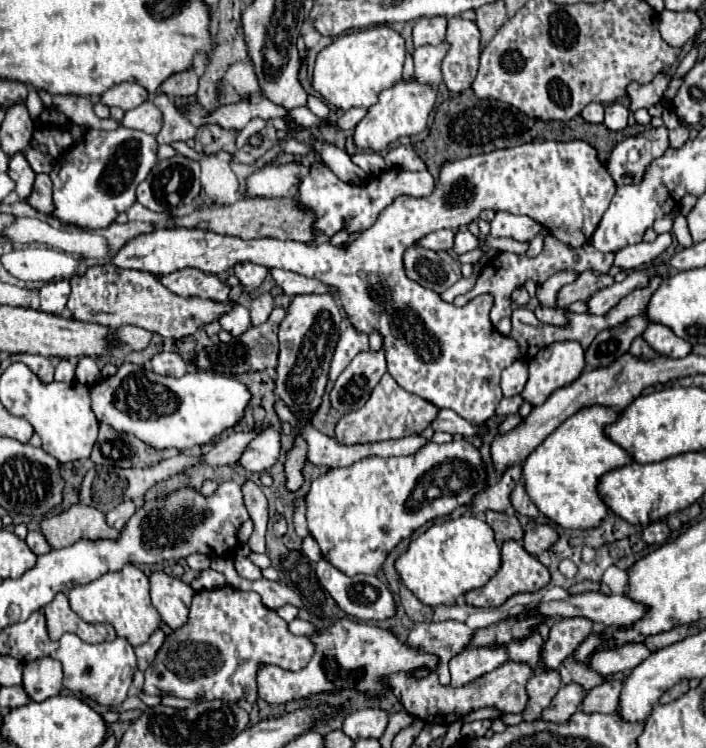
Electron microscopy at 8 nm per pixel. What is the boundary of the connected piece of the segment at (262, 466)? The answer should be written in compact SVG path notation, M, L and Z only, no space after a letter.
M265 428L251 440L251 446L247 446L237 464L251 472L265 472L277 462L279 452L281 452L279 432L273 428Z

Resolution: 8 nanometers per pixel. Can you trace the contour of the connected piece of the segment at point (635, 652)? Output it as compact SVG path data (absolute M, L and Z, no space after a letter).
M625 644L625 646L613 648L613 650L601 650L601 652L593 654L591 668L597 670L599 674L603 674L603 676L605 674L615 674L615 672L627 674L629 670L639 666L649 656L651 656L651 650L647 650L647 646Z

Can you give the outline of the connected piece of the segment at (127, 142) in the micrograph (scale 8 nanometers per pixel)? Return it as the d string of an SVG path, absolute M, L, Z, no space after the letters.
M119 126L117 130L87 130L87 134L77 144L73 144L65 154L57 158L57 164L51 172L53 202L55 202L53 216L59 218L63 224L77 224L81 228L109 226L121 212L125 212L135 202L137 186L159 162L157 148L159 142L155 140L155 136L149 136L141 130L131 130L125 126Z

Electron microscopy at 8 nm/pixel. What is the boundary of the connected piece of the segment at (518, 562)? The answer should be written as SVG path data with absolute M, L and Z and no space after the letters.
M507 540L503 542L501 546L501 568L497 570L497 574L491 578L491 582L485 586L485 588L477 588L477 590L471 590L465 594L465 602L469 606L475 606L475 608L495 608L495 606L501 606L507 598L511 598L513 594L519 594L519 592L537 592L541 590L543 586L549 584L549 570L531 554L525 552L525 548L515 542L515 540Z

